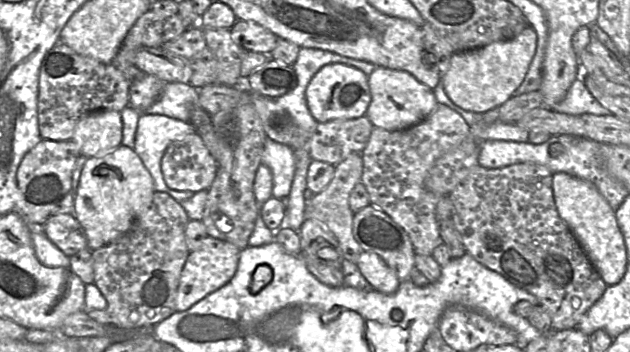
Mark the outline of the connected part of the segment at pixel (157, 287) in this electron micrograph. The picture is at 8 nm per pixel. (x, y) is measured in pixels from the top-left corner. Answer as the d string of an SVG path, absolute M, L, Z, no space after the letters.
M155 191L151 204L120 238L92 251L94 284L107 301L103 310L85 310L101 324L123 329L154 326L175 312L181 271L190 251L185 242L189 218L180 203Z

